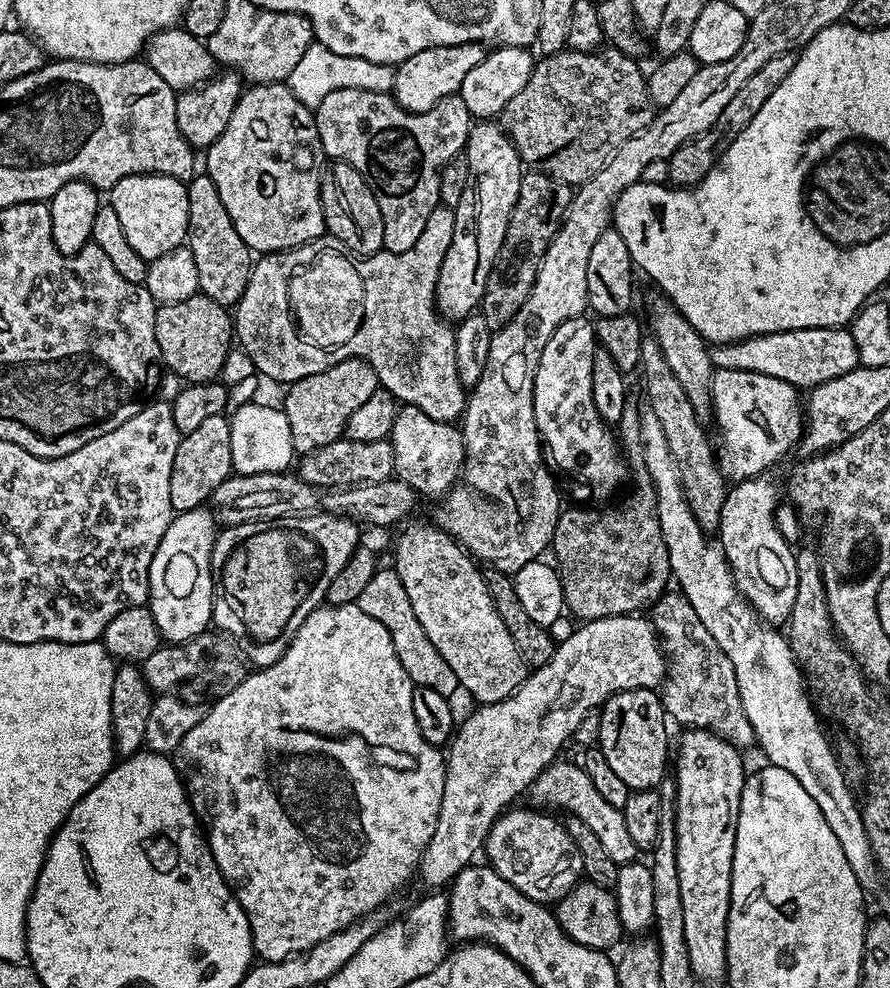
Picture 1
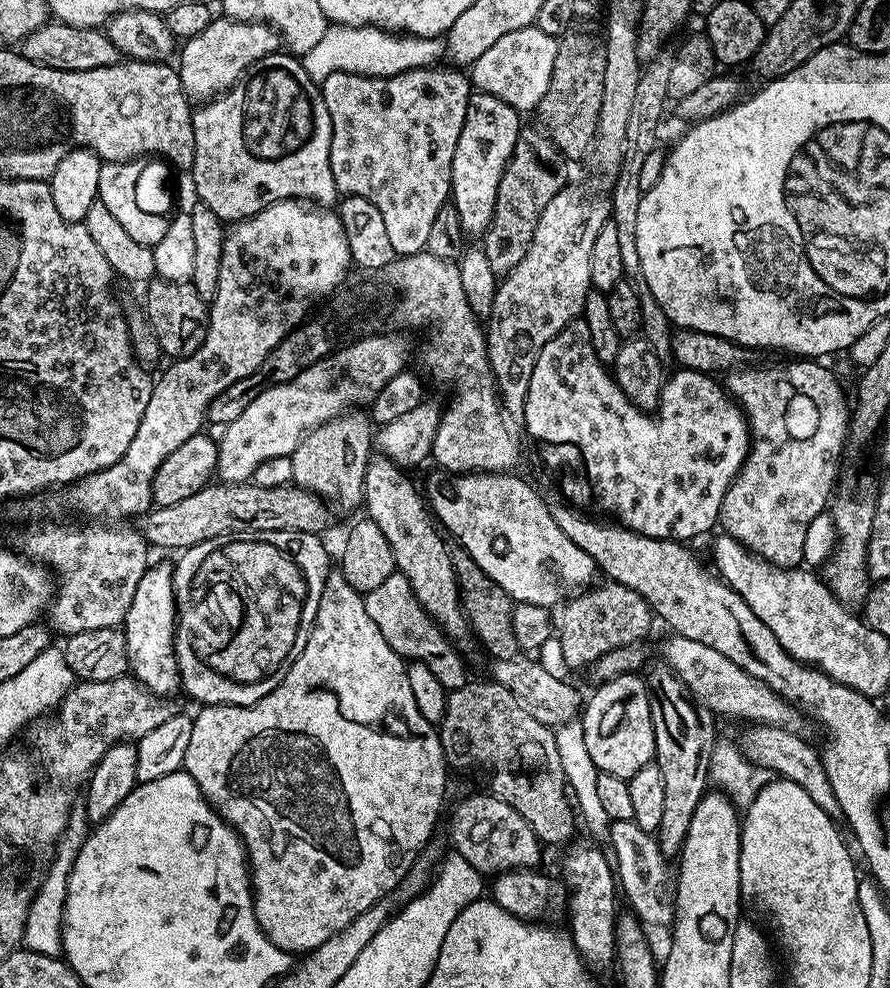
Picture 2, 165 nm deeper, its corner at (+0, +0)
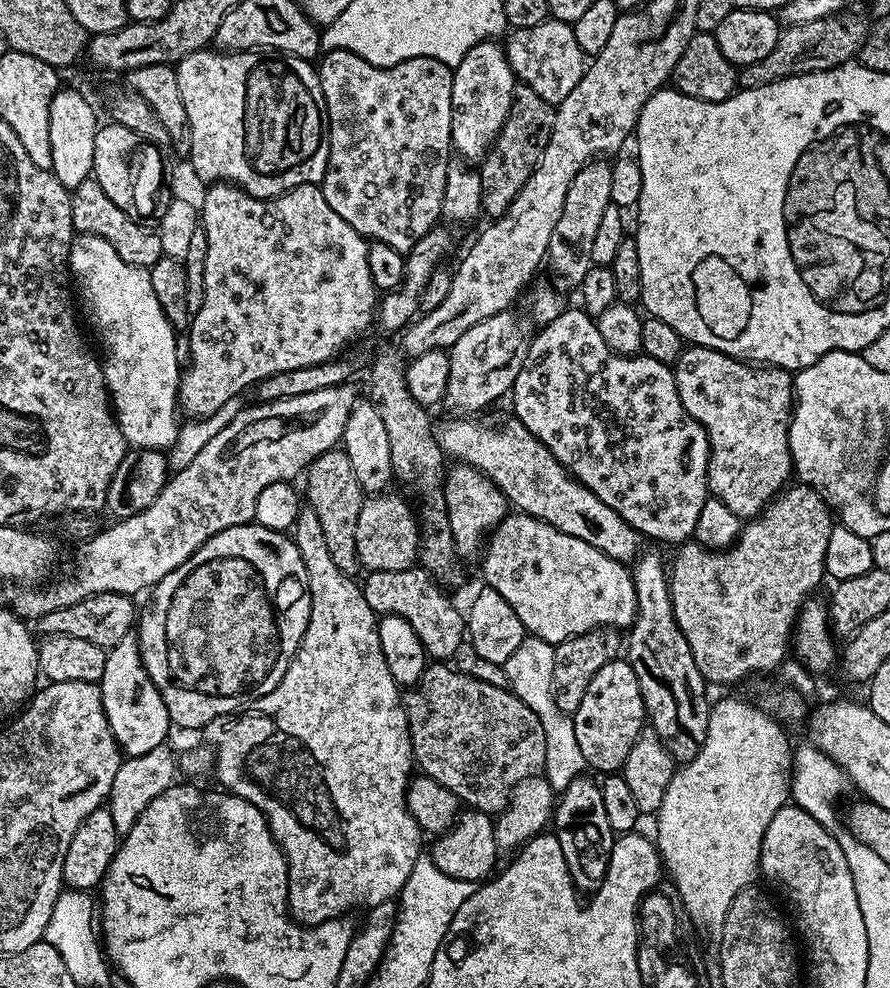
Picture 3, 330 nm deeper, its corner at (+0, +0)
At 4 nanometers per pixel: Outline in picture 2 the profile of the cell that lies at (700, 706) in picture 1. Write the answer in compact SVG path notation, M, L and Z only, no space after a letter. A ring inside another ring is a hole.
M752 724L738 739L738 747L744 757L752 764L765 768L770 774L794 782L822 806L826 815L836 818L840 816L838 798L834 798L834 790L830 786L830 778L826 778L824 763L820 760L819 751L811 748L797 731L788 728L770 728L766 724Z

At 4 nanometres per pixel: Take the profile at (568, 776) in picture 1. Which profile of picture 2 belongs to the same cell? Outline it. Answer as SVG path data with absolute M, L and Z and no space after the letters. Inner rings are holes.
M613 820L608 826L607 843L612 843L611 855L614 857L614 871L618 877L622 896L628 899L631 911L647 931L649 947L656 958L663 957L672 945L672 923L676 921L676 882L673 869L668 869L669 861L662 854L660 844L653 833L642 830L633 820Z

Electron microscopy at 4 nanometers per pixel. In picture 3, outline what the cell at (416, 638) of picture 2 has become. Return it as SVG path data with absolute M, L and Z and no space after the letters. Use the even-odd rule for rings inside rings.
M413 566L406 570L368 572L365 577L362 580L364 597L376 613L406 618L406 622L414 626L414 634L418 634L422 646L433 661L448 662L453 659L459 644L466 640L466 616L452 605L448 597L451 595L436 583L425 568Z

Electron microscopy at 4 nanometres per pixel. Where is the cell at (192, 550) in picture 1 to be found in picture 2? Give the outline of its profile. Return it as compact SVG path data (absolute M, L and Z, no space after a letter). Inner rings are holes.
M153 563L142 574L138 590L134 590L134 602L126 614L122 631L126 638L126 650L130 672L143 688L165 698L180 688L180 671L176 661L176 591L172 585L173 565Z

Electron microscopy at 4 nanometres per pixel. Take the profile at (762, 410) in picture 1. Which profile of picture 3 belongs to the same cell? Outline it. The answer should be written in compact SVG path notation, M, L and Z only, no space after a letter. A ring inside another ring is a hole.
M579 307L571 308L560 312L558 318L543 325L529 343L524 365L510 393L510 401L512 400L513 406L516 407L515 419L520 420L522 426L526 426L526 430L530 430L530 434L534 434L534 438L538 438L542 442L542 446L546 446L546 450L550 450L550 454L554 454L554 458L558 458L558 462L571 476L575 476L581 484L586 485L594 494L598 494L598 498L602 498L602 502L606 502L606 506L610 506L610 510L617 512L635 532L640 533L641 537L648 539L649 536L652 539L649 541L652 542L665 540L666 543L672 544L671 546L679 545L695 533L698 526L698 513L702 511L704 503L710 499L708 491L708 432L689 412L684 410L682 402L678 398L676 374L669 365L643 354L619 356L617 352L612 352L610 346L606 346L602 334L598 334L595 319Z

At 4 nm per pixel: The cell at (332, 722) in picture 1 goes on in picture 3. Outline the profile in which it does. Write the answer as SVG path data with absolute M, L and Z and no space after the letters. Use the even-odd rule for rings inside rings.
M301 507L296 523L290 529L290 535L306 566L310 598L310 618L300 649L294 654L282 682L278 682L278 686L274 686L270 694L253 700L231 716L214 718L202 730L202 736L209 740L205 741L214 753L214 776L220 779L219 787L232 792L238 798L246 798L246 802L258 806L260 813L266 818L277 846L288 860L289 913L297 924L311 926L337 919L341 914L348 914L344 912L350 911L351 908L360 908L363 904L365 909L371 910L382 902L396 900L402 886L406 886L406 878L410 878L410 870L414 870L414 862L418 862L422 854L422 833L408 809L408 782L414 775L412 729L408 727L401 685L397 684L390 674L390 666L386 666L386 658L382 654L382 642L378 642L378 613L372 609L370 602L366 602L363 587L353 577L342 574L342 570L338 570L337 564L330 559L330 549L326 546L322 526L318 523L318 514L314 514L312 508Z

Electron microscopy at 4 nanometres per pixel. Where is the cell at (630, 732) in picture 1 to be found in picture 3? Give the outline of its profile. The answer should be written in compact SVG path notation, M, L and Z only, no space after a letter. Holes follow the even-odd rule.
M627 659L611 660L586 686L586 694L582 694L582 703L578 710L571 713L574 734L578 738L578 747L582 750L582 758L589 769L597 768L600 774L616 774L626 762L626 754L630 754L630 746L646 728L646 713L642 690L638 686L638 674L628 664Z

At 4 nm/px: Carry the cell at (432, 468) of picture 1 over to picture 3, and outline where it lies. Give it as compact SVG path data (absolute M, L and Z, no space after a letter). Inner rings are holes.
M505 516L491 529L483 560L483 583L505 599L528 634L553 646L595 628L627 630L636 617L632 574L621 561L533 516Z

